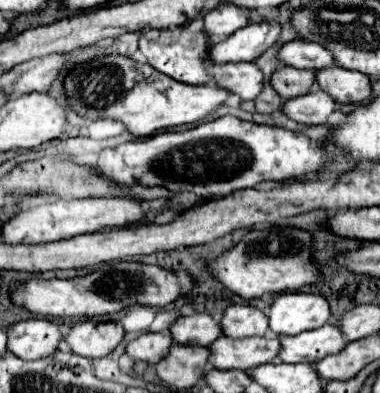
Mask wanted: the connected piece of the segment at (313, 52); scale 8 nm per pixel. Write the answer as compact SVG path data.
M294 39L284 43L276 53L276 59L282 65L290 65L296 69L310 69L310 71L318 71L322 67L334 65L332 53L328 49L304 39Z

